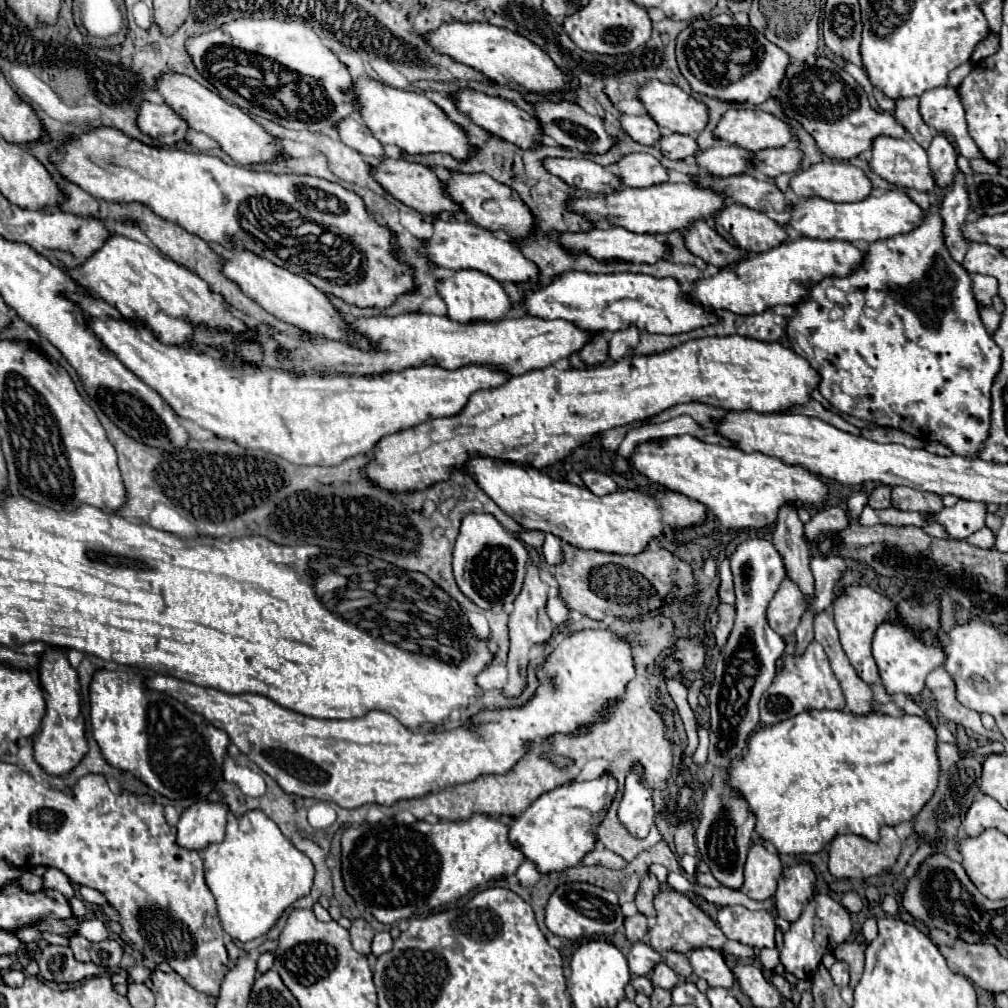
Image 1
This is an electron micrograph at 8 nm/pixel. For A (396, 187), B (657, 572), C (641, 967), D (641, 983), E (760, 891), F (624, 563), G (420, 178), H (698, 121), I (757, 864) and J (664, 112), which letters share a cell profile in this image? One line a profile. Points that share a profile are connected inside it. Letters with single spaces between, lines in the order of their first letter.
A G
B F
C
D
E I
H J

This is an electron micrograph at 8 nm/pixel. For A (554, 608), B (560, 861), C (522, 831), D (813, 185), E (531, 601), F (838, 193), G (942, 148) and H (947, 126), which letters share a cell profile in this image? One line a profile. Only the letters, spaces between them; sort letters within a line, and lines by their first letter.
A
B C
D F
E
G
H

